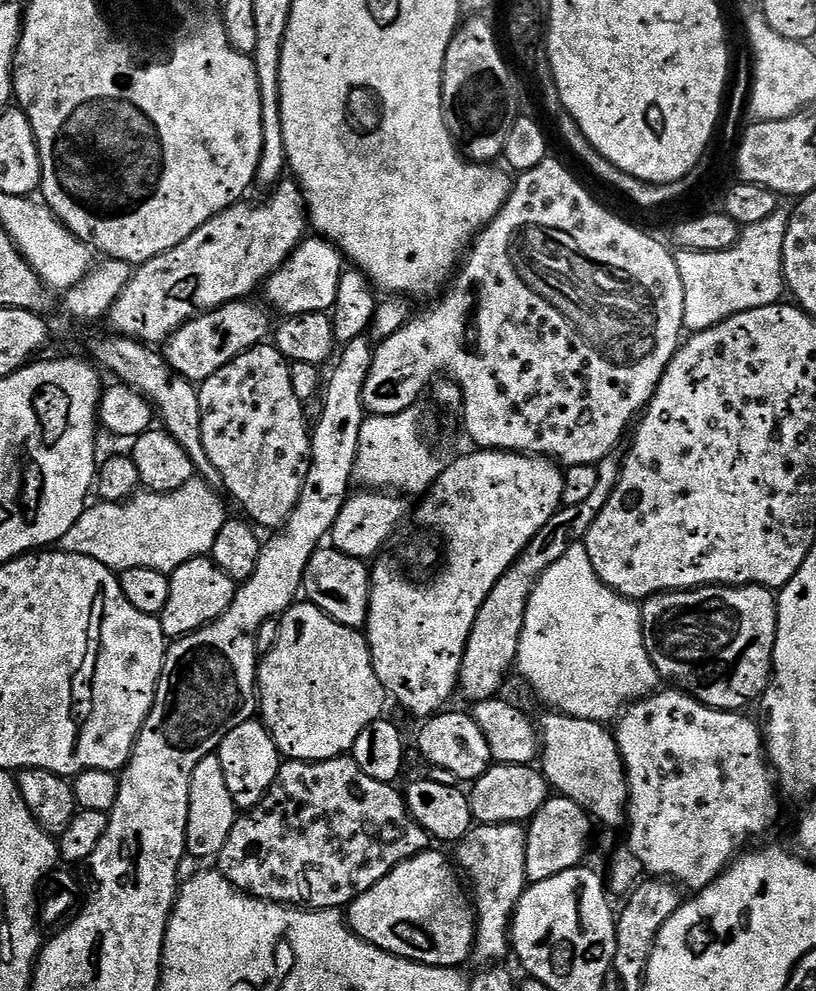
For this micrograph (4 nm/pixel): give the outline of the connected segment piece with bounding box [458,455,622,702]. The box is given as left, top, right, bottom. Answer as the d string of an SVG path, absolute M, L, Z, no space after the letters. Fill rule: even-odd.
M615 455L601 460L598 465L598 487L592 491L590 498L578 506L564 506L556 513L542 530L524 548L522 555L512 564L502 578L490 590L490 598L482 602L482 610L478 610L478 618L474 622L474 630L470 630L470 638L466 646L466 654L460 671L459 691L464 692L468 702L477 700L491 700L496 692L504 684L508 671L513 671L516 663L518 642L525 624L526 606L529 604L530 594L534 586L540 580L541 574L550 568L554 562L558 562L570 546L581 543L587 536L590 526L602 514L602 506L610 498L610 494L616 488L620 480L621 461Z

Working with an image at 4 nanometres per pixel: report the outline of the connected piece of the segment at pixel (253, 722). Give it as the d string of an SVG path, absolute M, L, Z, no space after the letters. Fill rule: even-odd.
M256 718L242 722L242 726L234 726L234 730L222 738L218 755L222 762L222 774L226 777L226 787L230 789L230 798L234 798L237 809L257 808L274 786L282 763L280 751L268 727Z

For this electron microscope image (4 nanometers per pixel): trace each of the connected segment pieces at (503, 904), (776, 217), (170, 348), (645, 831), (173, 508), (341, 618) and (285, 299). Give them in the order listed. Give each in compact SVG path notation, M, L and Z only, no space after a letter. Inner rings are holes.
M482 824L473 827L466 838L455 845L455 863L466 880L468 875L468 880L472 883L470 896L476 913L474 960L480 966L503 961L500 959L509 955L512 916L529 885L526 874L527 845L528 833L524 824Z
M778 210L766 218L766 222L754 222L741 231L739 242L725 252L686 252L675 253L678 274L682 274L682 290L686 294L684 303L685 333L705 332L723 320L729 320L734 314L754 310L762 306L781 303L785 295L784 282L784 243L788 229L789 213Z
M242 299L232 304L223 304L221 308L196 316L183 324L163 345L162 351L168 365L182 374L182 378L202 382L210 378L210 374L218 374L218 370L222 370L226 362L234 362L238 354L265 343L273 331L274 323L258 305L248 303L252 302Z
M660 690L653 695L645 696L643 700L637 700L619 717L618 723L615 725L617 728L614 728L616 745L620 751L620 757L624 759L624 773L628 776L627 847L638 858L641 869L649 877L667 878L685 889L688 887L694 888L692 890L701 890L712 885L728 868L729 864L751 845L748 843L755 836L760 836L763 832L768 832L775 826L776 819L780 816L780 800L776 797L778 780L774 775L772 765L768 762L762 728L757 721L755 724L744 712L723 712L717 708L706 706L701 700L696 700L687 692L679 690L664 691Z
M193 478L173 492L150 492L140 490L135 495L120 503L96 502L85 508L84 513L70 526L58 545L59 551L70 554L82 554L102 562L102 566L111 568L117 573L131 568L149 568L170 574L182 566L182 562L190 562L199 556L208 556L217 540L218 534L226 519L224 504L213 485L207 480Z
M334 546L317 548L304 571L302 592L307 603L318 606L327 616L347 628L360 630L367 625L371 589L372 577L369 565Z
M308 238L291 258L263 285L262 293L285 317L305 316L315 312L331 313L338 298L339 282L346 271L346 261L331 240Z

